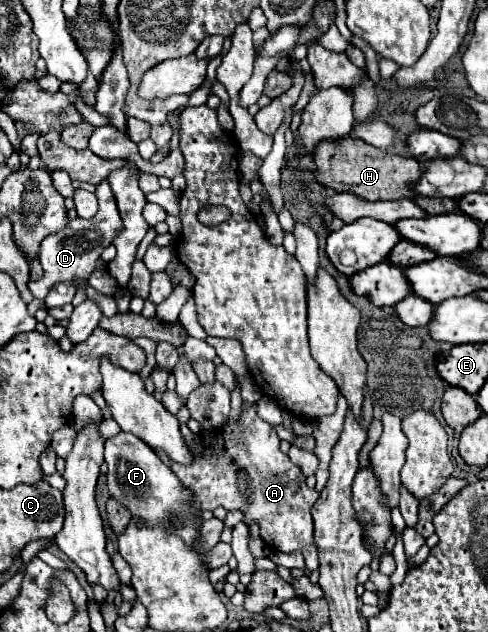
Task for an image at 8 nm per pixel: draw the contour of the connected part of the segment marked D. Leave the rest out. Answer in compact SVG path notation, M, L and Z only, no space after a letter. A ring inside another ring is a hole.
M107 181L97 185L95 195L99 197L97 217L93 217L93 219L75 217L65 225L65 229L43 239L43 243L39 247L39 261L43 267L43 275L41 275L41 279L29 281L29 285L27 285L29 291L33 293L33 297L45 299L49 289L57 281L69 281L69 279L71 281L87 281L89 275L97 269L97 259L99 259L101 251L107 245L111 245L113 235L117 235L115 231L121 229L121 217L117 215L117 205L113 203L113 193L111 193L111 187Z

